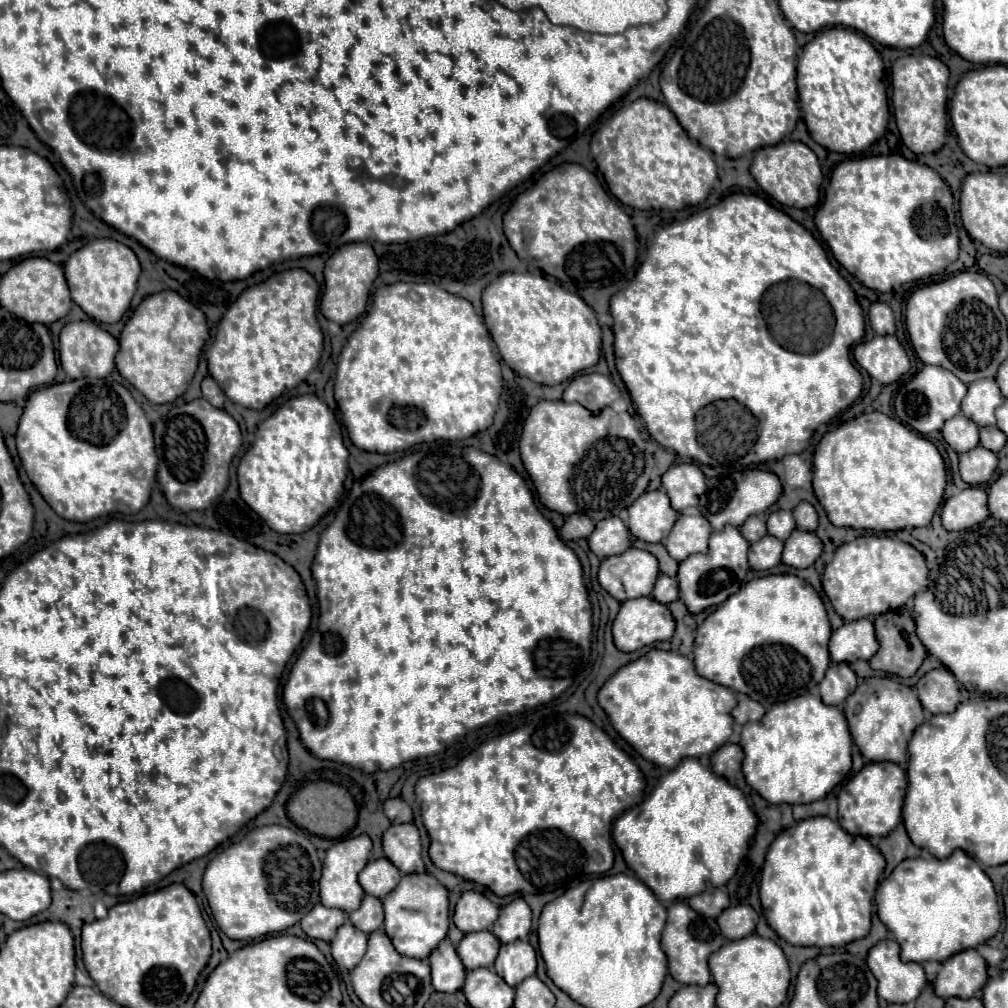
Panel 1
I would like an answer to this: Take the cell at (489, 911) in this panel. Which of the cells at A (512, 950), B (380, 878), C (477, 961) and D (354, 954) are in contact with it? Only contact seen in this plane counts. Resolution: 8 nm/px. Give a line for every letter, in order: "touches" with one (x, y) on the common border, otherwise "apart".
A: apart
B: apart
C: touches (478, 931)
D: apart

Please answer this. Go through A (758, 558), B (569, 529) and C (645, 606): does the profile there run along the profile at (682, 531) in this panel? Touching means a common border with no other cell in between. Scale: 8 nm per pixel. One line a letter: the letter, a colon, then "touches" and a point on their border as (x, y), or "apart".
A: apart
B: apart
C: apart

